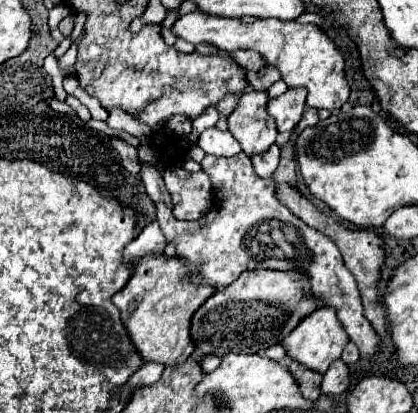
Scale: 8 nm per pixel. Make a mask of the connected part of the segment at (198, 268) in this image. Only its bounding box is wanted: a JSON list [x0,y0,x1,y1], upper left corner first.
[157,152,379,356]

